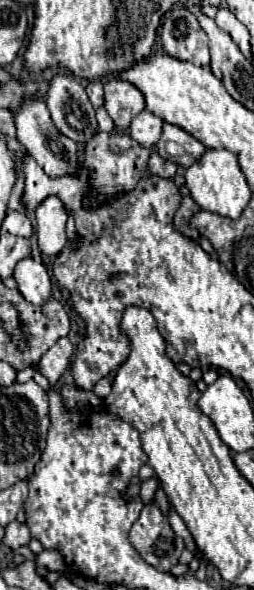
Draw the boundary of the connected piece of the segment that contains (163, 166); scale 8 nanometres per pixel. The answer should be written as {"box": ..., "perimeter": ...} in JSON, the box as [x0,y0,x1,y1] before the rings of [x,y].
{"box":[149,149,177,179],"perimeter":[[[155,149],[151,151],[151,157],[149,157],[149,171],[153,175],[159,175],[159,177],[167,177],[167,179],[173,179],[177,175],[177,169],[175,163],[167,163],[167,159],[163,159]]]}

